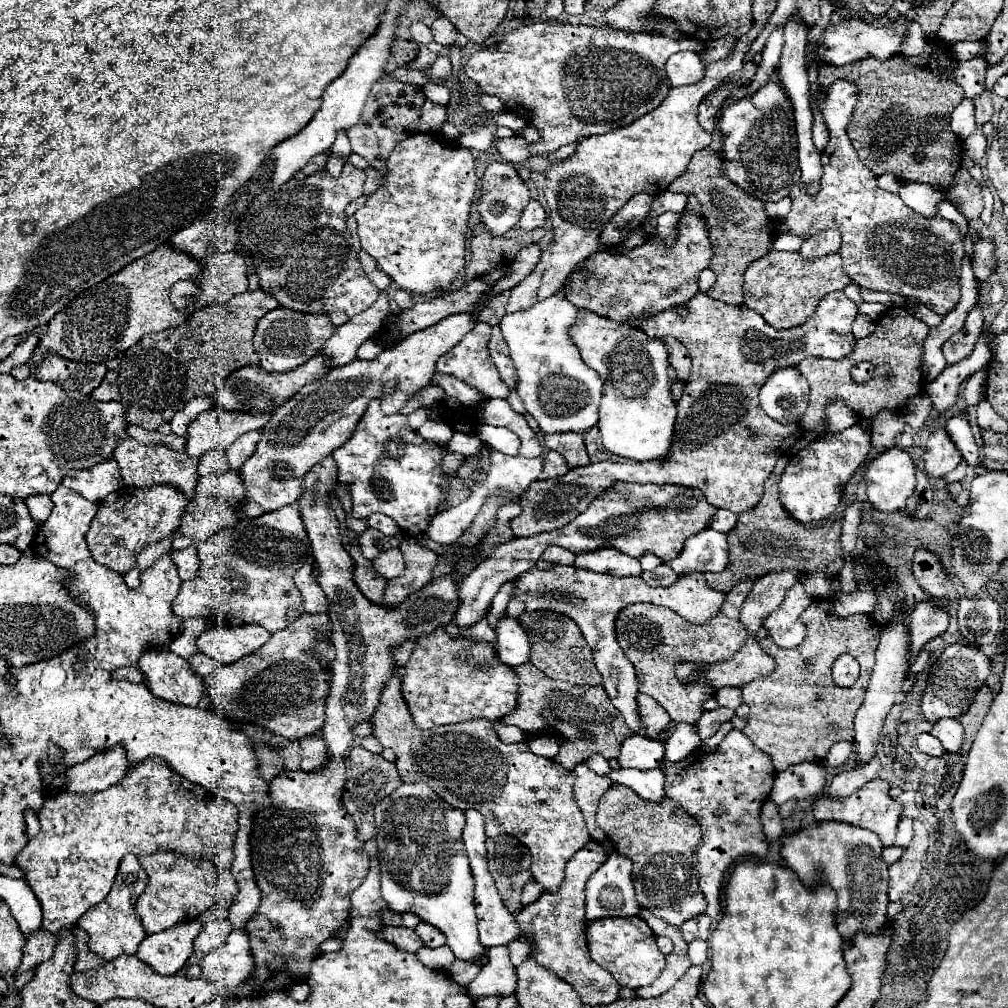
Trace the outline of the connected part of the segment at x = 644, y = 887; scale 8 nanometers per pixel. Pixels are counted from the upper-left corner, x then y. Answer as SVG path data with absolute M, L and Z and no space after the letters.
M611 785L609 791L599 799L599 811L597 811L597 823L607 833L607 839L611 841L613 849L617 853L623 853L633 861L633 883L637 891L637 901L641 907L651 909L657 917L663 917L663 921L671 925L681 925L683 921L701 915L707 909L707 899L703 891L699 889L699 883L693 877L685 875L685 859L697 849L701 839L701 827L695 821L695 817L687 815L683 807L679 807L675 801L667 797L667 801L661 801L659 805L651 801L643 801L639 795L635 795L629 787L623 785Z

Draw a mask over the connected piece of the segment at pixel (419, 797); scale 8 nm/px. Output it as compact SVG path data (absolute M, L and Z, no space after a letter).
M403 783L395 793L385 797L375 807L375 827L377 827L377 847L381 865L381 895L391 911L405 913L411 911L425 923L437 927L447 935L447 945L455 957L473 961L477 955L485 955L477 937L477 917L473 903L473 877L463 849L461 831L465 825L465 813L447 805L437 793L433 793L425 783Z

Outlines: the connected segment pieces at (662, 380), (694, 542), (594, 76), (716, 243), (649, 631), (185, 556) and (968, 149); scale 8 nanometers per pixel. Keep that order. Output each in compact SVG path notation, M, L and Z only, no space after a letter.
M579 309L579 317L577 317L577 323L575 327L571 329L571 337L575 341L575 345L579 347L579 353L583 357L583 361L595 369L601 379L605 381L603 385L603 397L601 397L601 407L599 407L599 431L601 431L601 443L603 447L613 453L613 455L619 455L619 457L627 457L631 461L665 461L671 453L671 445L673 445L673 425L675 425L675 417L677 417L677 405L671 397L671 381L669 381L669 349L665 345L663 339L655 339L655 337L647 337L641 329L627 329L627 325L619 325L619 323L613 323L611 319L607 317L599 317L587 309Z
M703 529L689 537L683 545L683 551L679 557L669 561L671 569L675 573L695 573L699 569L705 571L723 571L727 565L727 535L713 531L713 529Z
M541 21L519 27L511 31L501 43L493 47L483 47L475 55L471 55L471 59L465 65L465 73L483 89L483 93L499 97L507 111L517 113L527 121L529 127L535 127L541 133L541 139L535 143L525 143L521 135L499 138L495 141L495 147L505 161L523 163L529 159L529 155L549 155L567 143L577 143L579 139L589 135L609 133L657 109L667 95L665 61L669 59L669 55L683 49L699 53L699 45L695 45L695 39L671 41L667 37L647 33L631 35L625 31L607 29L605 25L595 21L591 25Z
M699 149L687 167L687 171L677 177L669 187L673 193L695 195L701 203L705 225L709 231L709 241L713 247L713 259L709 269L717 275L715 285L707 291L711 299L719 299L729 305L743 303L743 275L747 267L763 257L773 245L773 233L777 229L775 221L767 221L763 213L763 201L743 193L731 179L721 173L721 159L713 149Z
M743 577L729 593L723 603L723 613L709 621L707 625L691 625L681 619L675 611L653 605L653 603L633 603L625 607L617 617L617 641L625 651L627 659L637 669L639 691L651 695L675 723L695 723L703 713L703 703L715 697L715 687L703 679L693 683L681 683L675 677L677 663L697 663L701 667L711 663L721 663L731 659L747 639L747 627L739 621L741 607L755 585L753 577Z
M191 545L183 551L173 551L171 559L179 571L179 577L183 581L195 579L199 575L199 557L197 557L197 549Z
M977 129L971 137L965 139L965 153L969 155L969 159L973 159L975 163L981 163L983 155L985 155L985 135Z

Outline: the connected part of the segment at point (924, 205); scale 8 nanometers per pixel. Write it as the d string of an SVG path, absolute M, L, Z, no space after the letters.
M903 183L899 189L899 197L907 207L921 213L923 217L935 217L939 203L943 201L943 193L939 193L931 185L921 183Z

